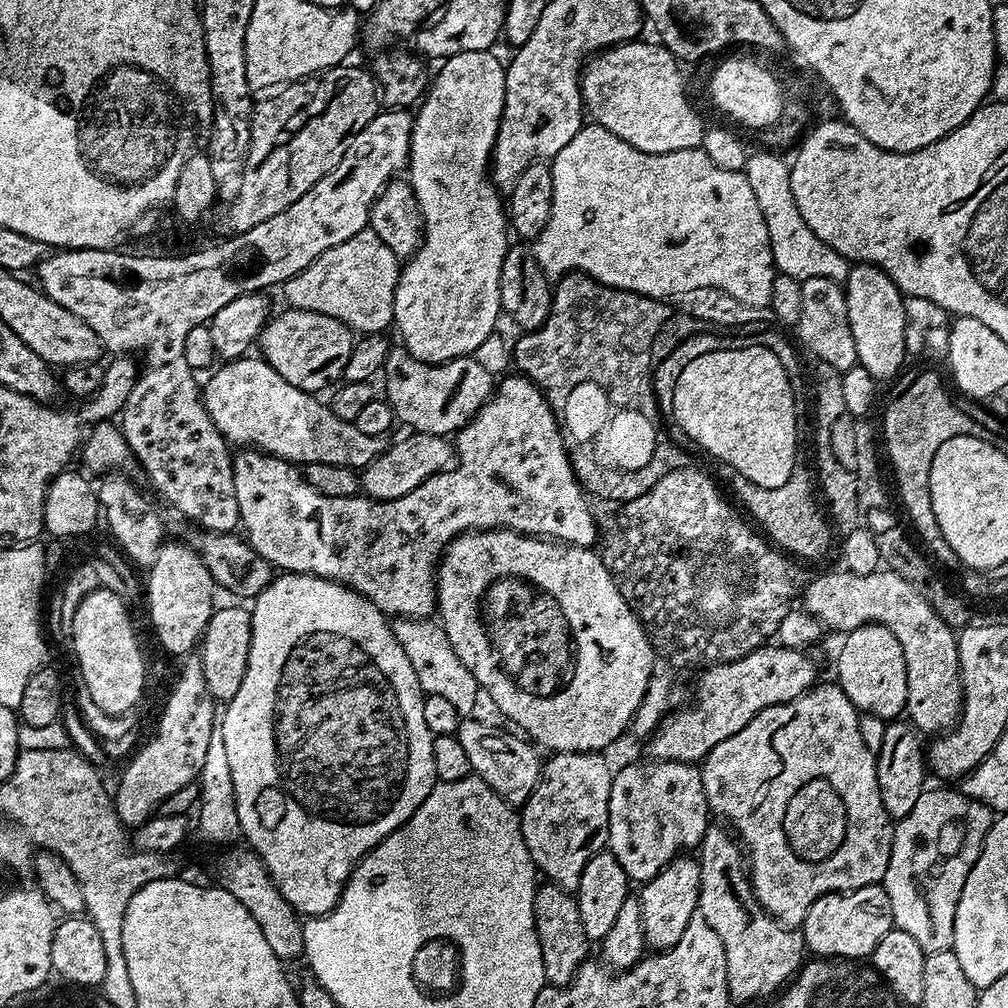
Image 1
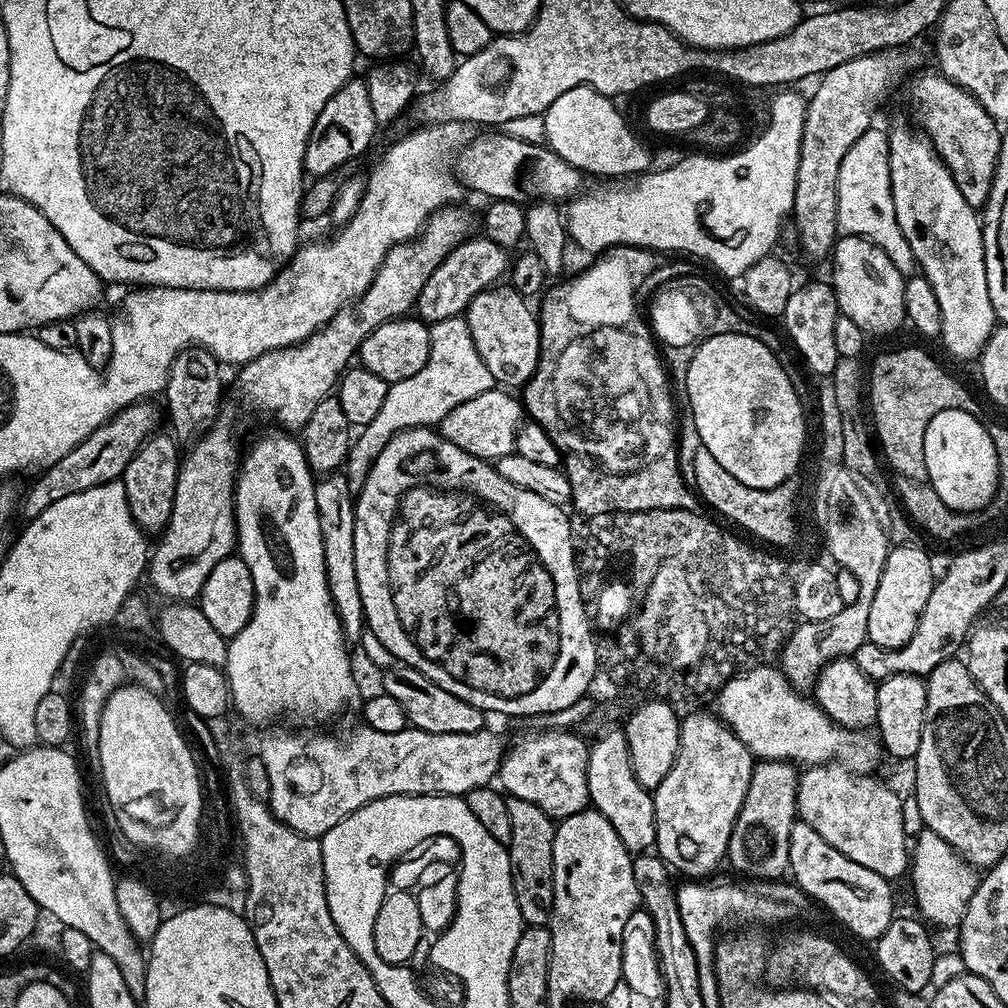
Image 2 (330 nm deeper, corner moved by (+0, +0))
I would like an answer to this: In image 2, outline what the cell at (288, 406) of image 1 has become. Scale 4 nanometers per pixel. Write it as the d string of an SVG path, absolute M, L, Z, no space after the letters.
M493 386L490 390L478 394L478 398L462 402L462 406L456 406L440 421L440 435L454 442L454 446L466 450L466 454L474 454L480 460L495 462L512 454L516 446L516 434L522 427L522 404L517 397L515 400L512 396L515 395L511 391Z

